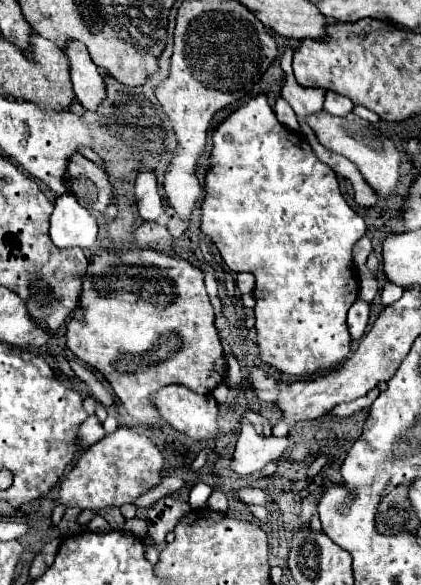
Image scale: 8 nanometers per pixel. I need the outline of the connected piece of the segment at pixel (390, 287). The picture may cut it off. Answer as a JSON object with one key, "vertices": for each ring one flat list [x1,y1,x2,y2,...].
{"vertices":[[387,283,385,289,381,291,381,301,383,301,383,305,391,305,391,303,399,301,401,295,403,295,403,291,405,291,405,289,401,289,401,287,393,285,393,283]]}

